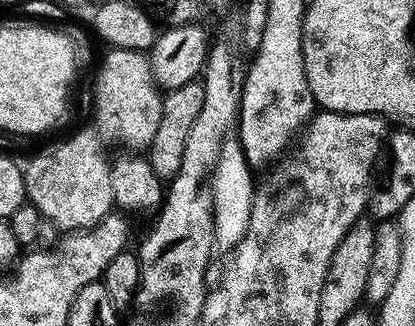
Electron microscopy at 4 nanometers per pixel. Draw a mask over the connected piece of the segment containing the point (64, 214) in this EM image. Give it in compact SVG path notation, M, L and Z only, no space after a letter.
M97 133L74 134L67 142L42 150L30 163L25 163L26 196L29 205L37 208L47 223L59 226L62 232L88 230L111 213L111 159L106 159L107 147Z

